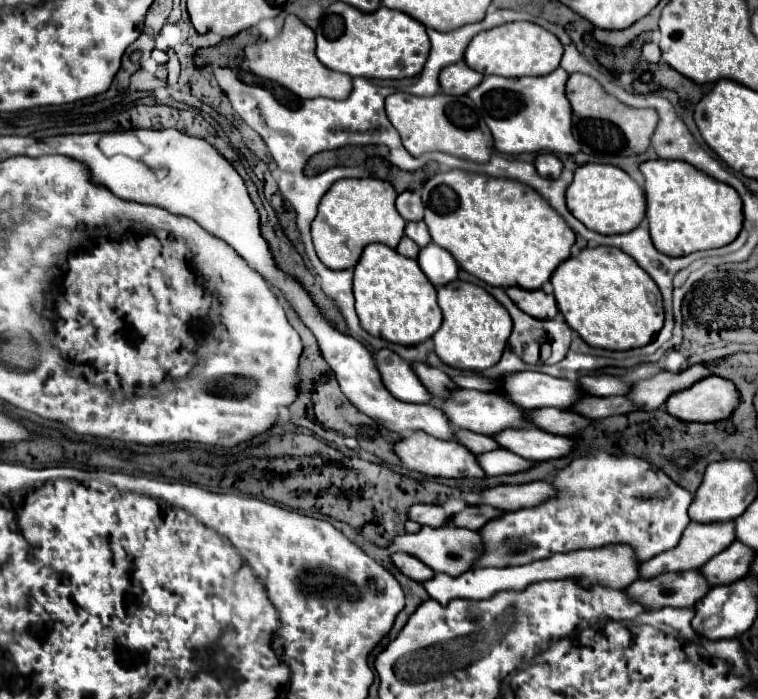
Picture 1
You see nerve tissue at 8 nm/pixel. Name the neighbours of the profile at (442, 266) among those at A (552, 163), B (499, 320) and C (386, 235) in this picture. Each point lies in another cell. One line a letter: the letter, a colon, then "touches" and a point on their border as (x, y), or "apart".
A: apart
B: touches (447, 283)
C: apart

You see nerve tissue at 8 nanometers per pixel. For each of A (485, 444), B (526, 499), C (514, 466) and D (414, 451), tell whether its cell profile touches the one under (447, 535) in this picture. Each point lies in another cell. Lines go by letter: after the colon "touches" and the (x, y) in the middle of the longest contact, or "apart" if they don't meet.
A: apart
B: apart
C: apart
D: apart

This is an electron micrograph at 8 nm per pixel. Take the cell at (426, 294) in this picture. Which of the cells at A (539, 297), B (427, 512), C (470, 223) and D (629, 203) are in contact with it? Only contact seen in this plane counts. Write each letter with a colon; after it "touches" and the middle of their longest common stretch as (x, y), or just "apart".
A: apart
B: apart
C: apart
D: apart

